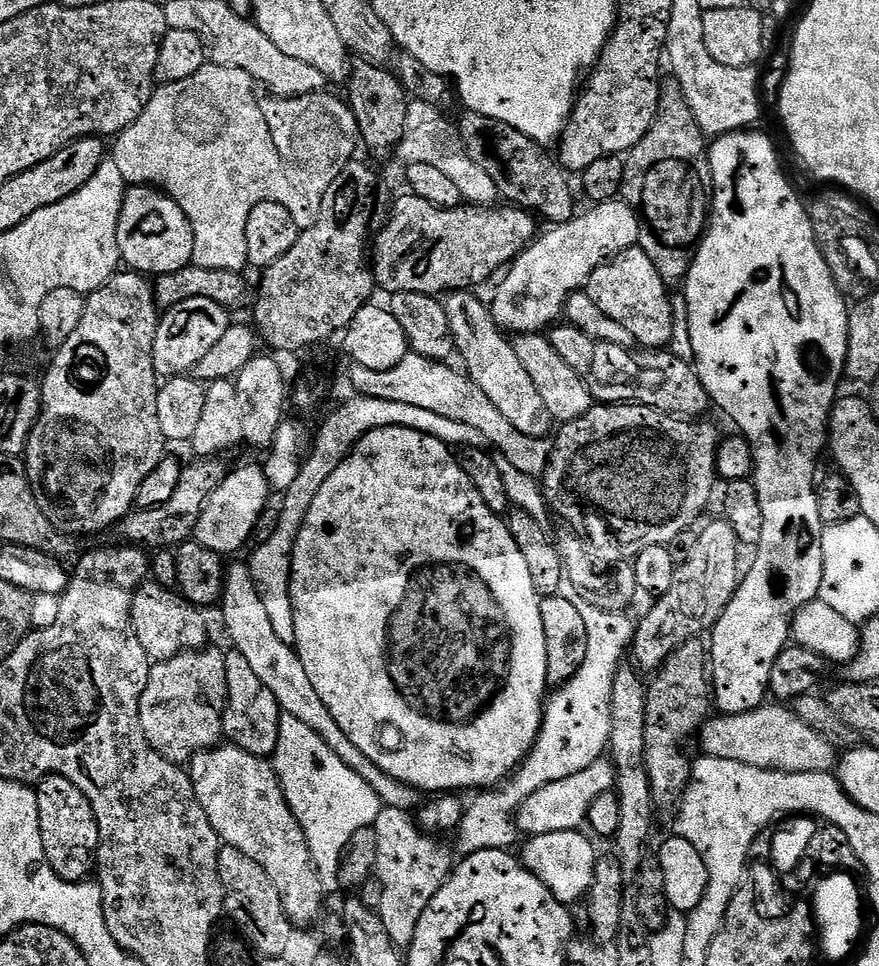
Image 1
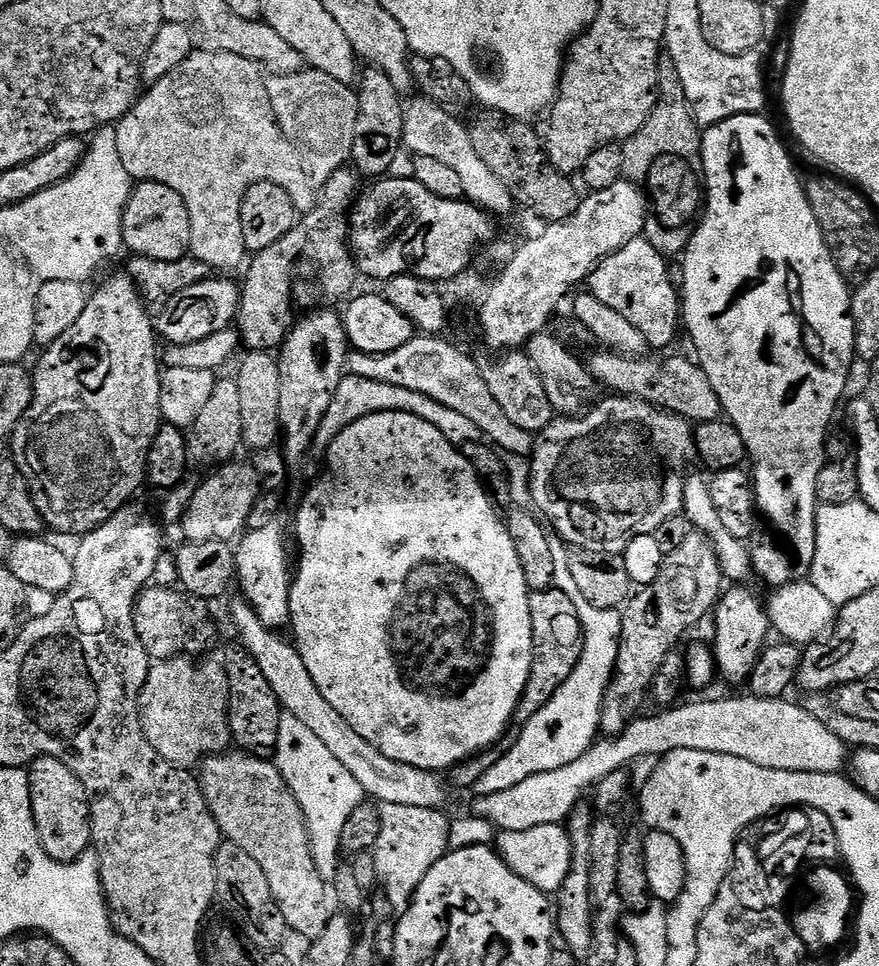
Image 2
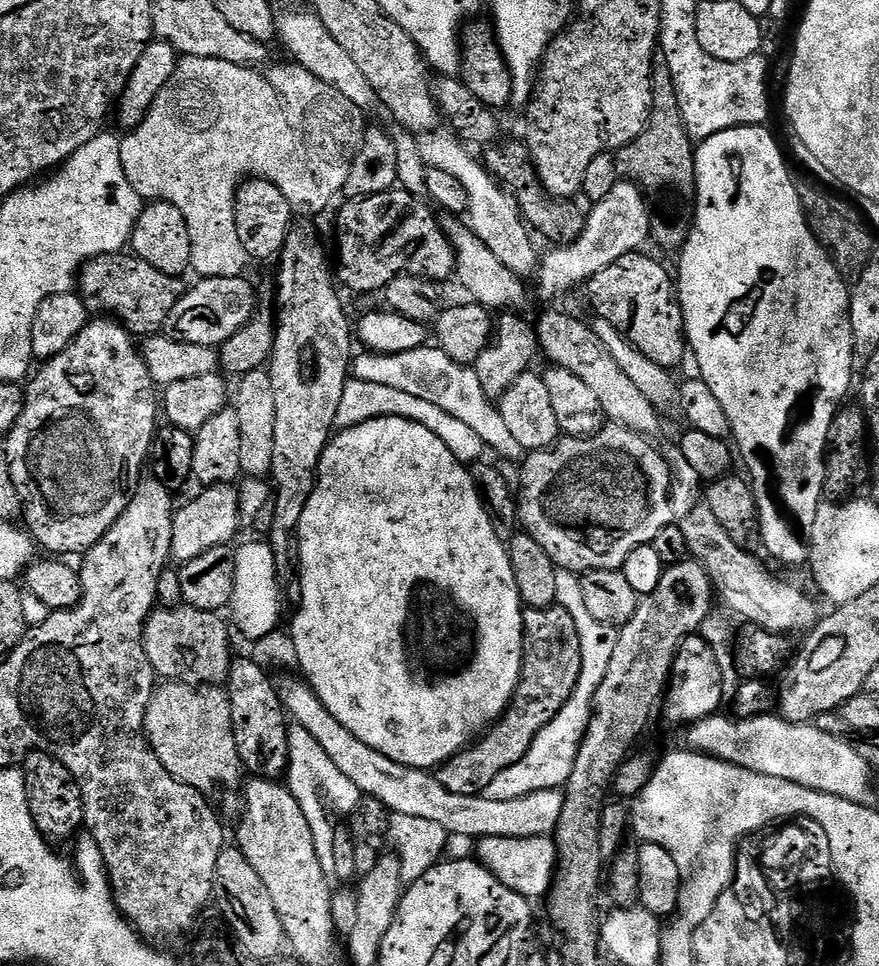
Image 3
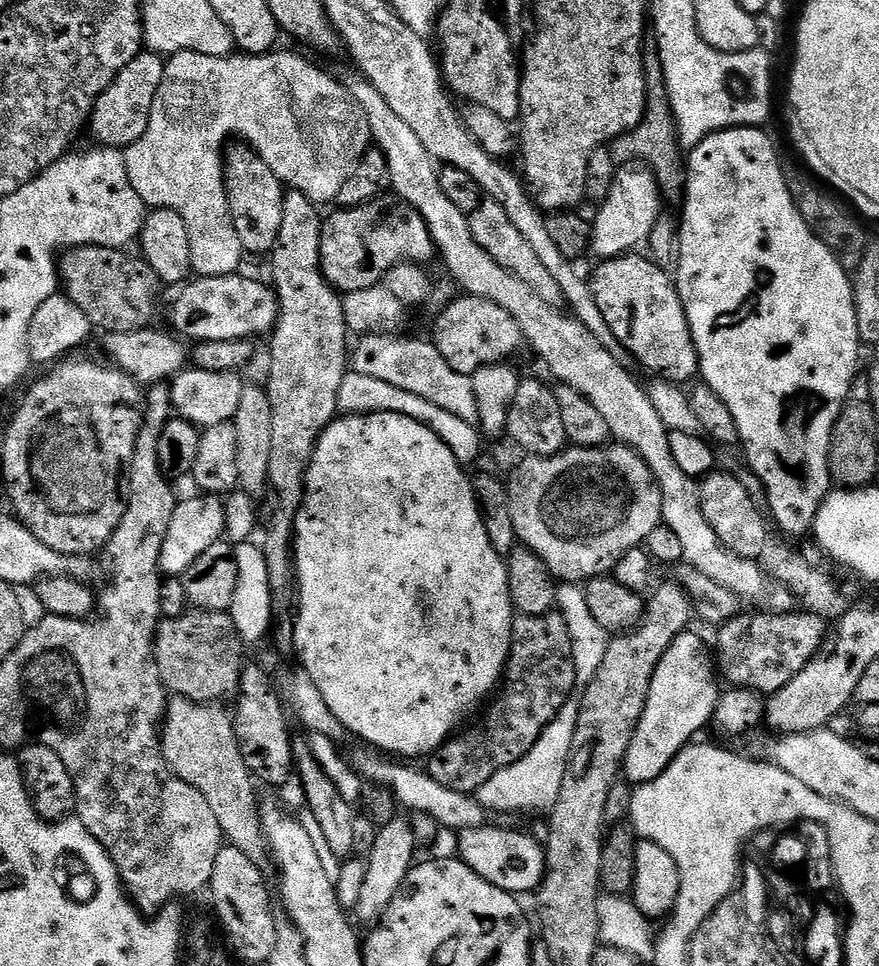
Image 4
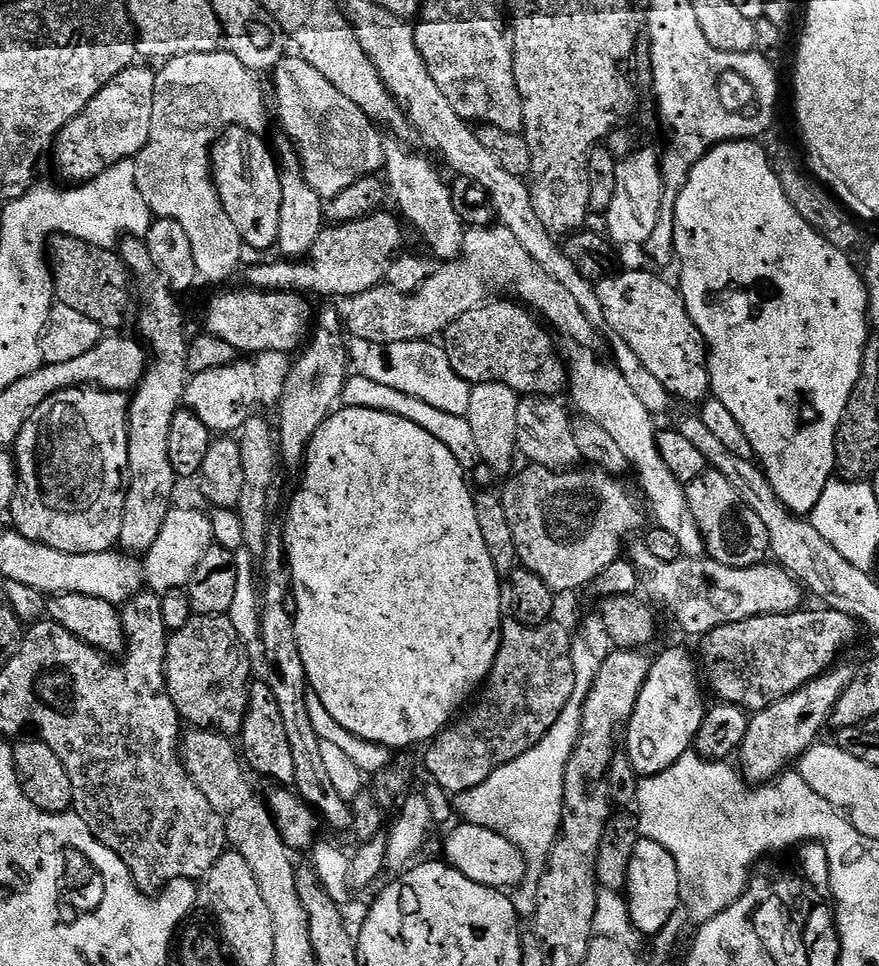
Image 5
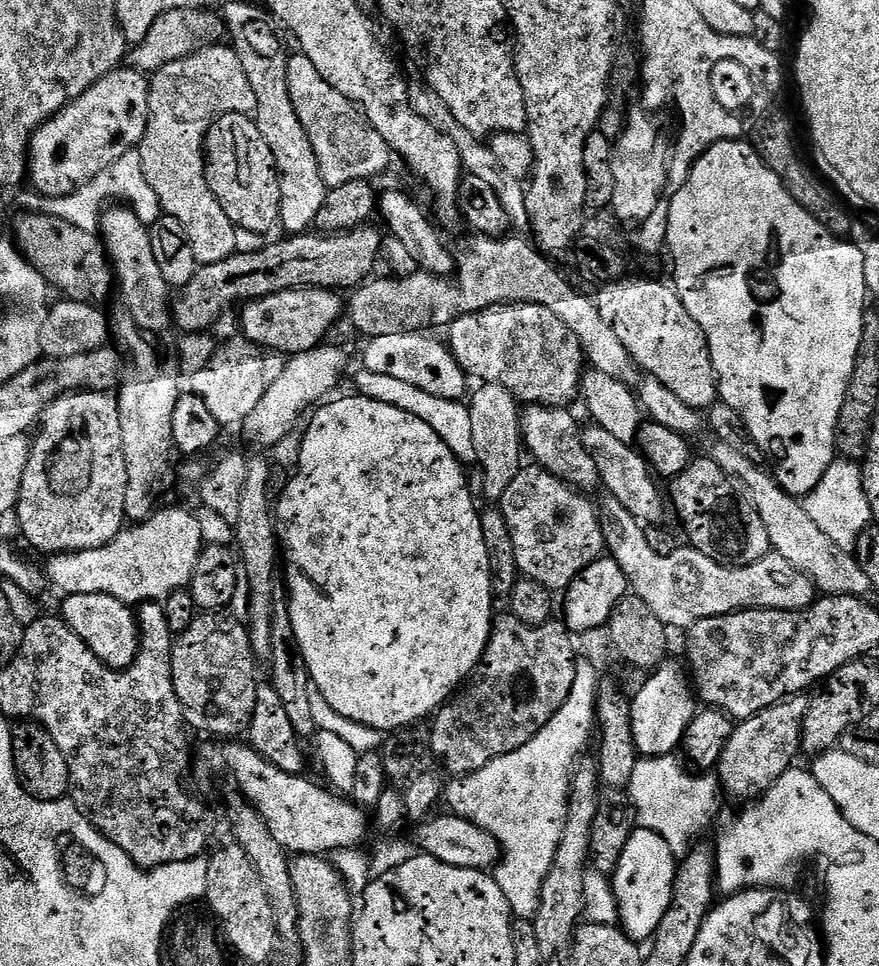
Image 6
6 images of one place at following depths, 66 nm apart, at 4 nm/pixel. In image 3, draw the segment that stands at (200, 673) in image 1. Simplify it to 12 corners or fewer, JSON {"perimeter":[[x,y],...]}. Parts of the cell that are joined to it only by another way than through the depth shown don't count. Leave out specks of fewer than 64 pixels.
{"perimeter":[[161,683],[144,735],[175,780],[245,779],[223,687]]}

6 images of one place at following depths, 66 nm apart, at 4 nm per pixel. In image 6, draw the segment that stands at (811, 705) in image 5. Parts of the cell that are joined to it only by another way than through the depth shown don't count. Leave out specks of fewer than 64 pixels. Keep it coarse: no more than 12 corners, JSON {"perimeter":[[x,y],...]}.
{"perimeter":[[773,706],[732,729],[723,791],[751,801],[801,755],[804,713]]}

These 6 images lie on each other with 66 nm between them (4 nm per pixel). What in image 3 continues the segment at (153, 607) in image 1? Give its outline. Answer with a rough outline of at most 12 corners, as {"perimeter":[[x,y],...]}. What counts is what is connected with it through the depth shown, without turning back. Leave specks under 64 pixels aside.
{"perimeter":[[157,607],[144,627],[157,677],[220,686],[232,669],[223,615]]}

